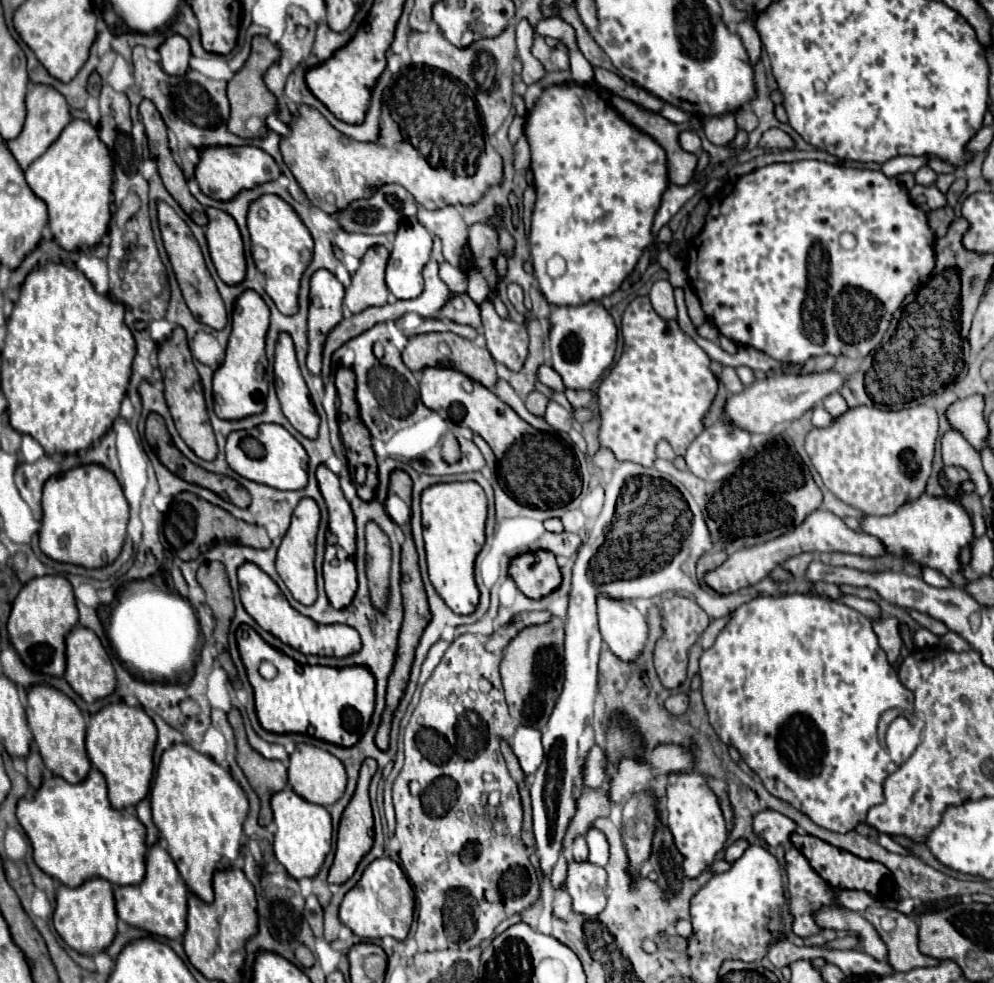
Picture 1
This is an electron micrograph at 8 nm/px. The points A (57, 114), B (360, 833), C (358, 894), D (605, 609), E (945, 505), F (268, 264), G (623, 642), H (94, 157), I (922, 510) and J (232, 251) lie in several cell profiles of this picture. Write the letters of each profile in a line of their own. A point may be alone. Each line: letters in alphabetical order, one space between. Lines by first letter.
A
B
C
D G
E I
F
H
J

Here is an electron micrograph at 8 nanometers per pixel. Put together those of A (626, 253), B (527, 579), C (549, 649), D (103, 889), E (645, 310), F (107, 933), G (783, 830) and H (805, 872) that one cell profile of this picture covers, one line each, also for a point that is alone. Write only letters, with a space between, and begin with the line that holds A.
A
B
C
D F
E
G
H

